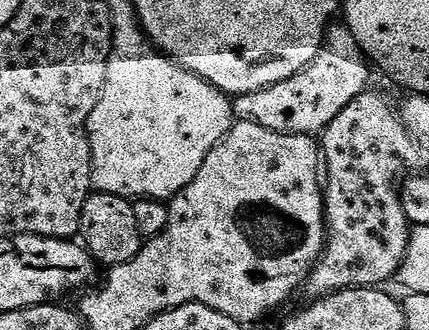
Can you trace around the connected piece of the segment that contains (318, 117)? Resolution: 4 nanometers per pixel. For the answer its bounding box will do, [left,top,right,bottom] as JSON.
[235,26,372,136]

